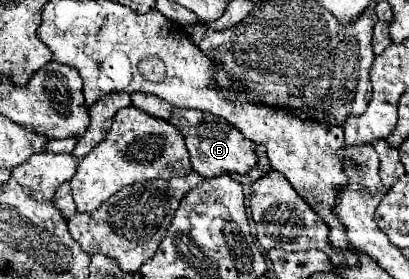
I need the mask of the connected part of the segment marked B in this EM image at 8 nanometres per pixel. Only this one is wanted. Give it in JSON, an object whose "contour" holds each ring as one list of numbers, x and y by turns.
{"contour":[[136,93,132,95,132,105,140,111,146,111,148,115,154,115,158,119,168,121,180,133,184,135,188,153,190,153,190,163,196,173,200,173,206,179,224,175,224,173,248,173,256,165,256,155,254,155,254,143,244,139,240,131,236,131,232,125,228,125,224,119,208,113,208,111,196,111,196,109,180,109,170,103,164,103,164,99,156,99,156,95,144,95]]}

